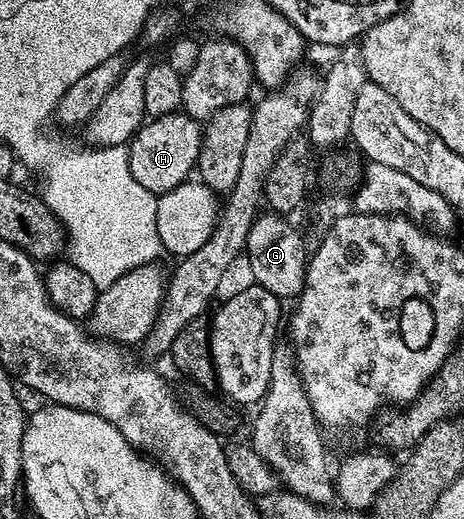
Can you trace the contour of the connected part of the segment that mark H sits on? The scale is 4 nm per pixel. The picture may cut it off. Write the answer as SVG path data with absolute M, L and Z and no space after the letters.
M184 112L149 118L127 143L131 176L135 176L135 180L147 188L147 192L158 196L171 192L194 173L201 147L202 129L202 123L198 119Z

